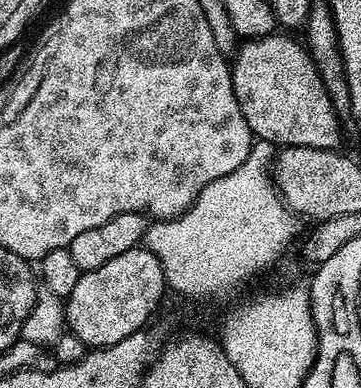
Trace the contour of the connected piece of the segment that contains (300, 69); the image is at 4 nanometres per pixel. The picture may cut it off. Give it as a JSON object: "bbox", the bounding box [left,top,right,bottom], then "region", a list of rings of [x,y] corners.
{"bbox":[231,34,341,149],"region":[[[274,34],[258,40],[246,39],[238,47],[237,55],[231,60],[231,71],[239,110],[243,110],[243,118],[247,118],[247,126],[253,131],[257,140],[266,140],[274,146],[291,148],[311,146],[312,148],[336,149],[340,145],[337,143],[341,140],[340,134],[337,133],[339,117],[327,94],[327,86],[311,58],[308,48],[300,39],[292,40],[289,36],[292,35]]]}

